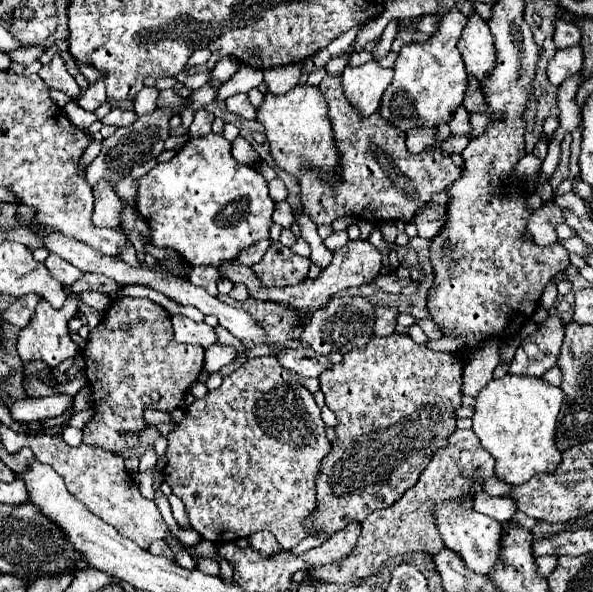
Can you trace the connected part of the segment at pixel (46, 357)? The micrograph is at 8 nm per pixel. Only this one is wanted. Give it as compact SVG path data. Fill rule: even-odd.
M45 299L39 301L33 317L31 317L31 323L19 331L19 337L17 337L17 353L19 353L19 359L21 361L43 361L47 367L55 369L59 363L63 363L65 359L69 357L75 357L79 347L73 343L73 339L69 337L69 331L67 331L67 321L79 311L77 309L77 303L75 299L69 299L65 301L65 307L61 311L49 307L49 303L45 303Z

